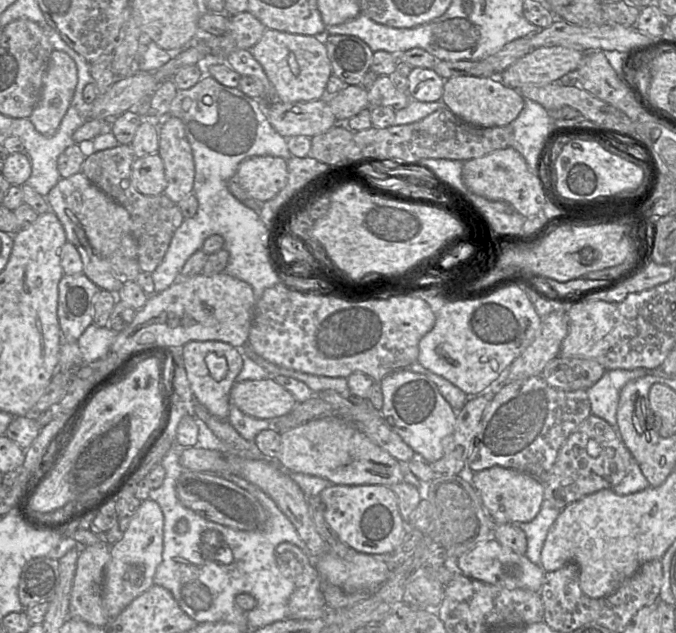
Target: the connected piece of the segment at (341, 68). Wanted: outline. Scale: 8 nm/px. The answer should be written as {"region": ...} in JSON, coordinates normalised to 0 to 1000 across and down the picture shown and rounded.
{"region":[[[479,55],[491,117],[513,134],[531,134],[547,112],[552,81],[534,62],[518,55]]]}

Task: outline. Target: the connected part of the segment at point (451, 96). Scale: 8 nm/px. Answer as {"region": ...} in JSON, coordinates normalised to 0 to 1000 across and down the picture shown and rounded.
{"region":[[[679,120],[658,126],[652,160],[685,193],[713,202],[754,197],[777,166],[769,145],[747,136],[737,122]]]}

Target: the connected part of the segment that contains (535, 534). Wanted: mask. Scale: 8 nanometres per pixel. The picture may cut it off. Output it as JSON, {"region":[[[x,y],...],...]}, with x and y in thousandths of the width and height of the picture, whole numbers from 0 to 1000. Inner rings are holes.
{"region":[[[802,796],[794,814],[783,825],[762,826],[772,836],[780,852],[777,877],[790,891],[802,894],[800,870],[811,839],[828,812],[830,804]]]}

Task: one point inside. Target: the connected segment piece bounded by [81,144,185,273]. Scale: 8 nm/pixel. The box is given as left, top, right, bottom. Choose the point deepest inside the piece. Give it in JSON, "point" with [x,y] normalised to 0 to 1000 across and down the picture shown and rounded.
{"point":[228,346]}

